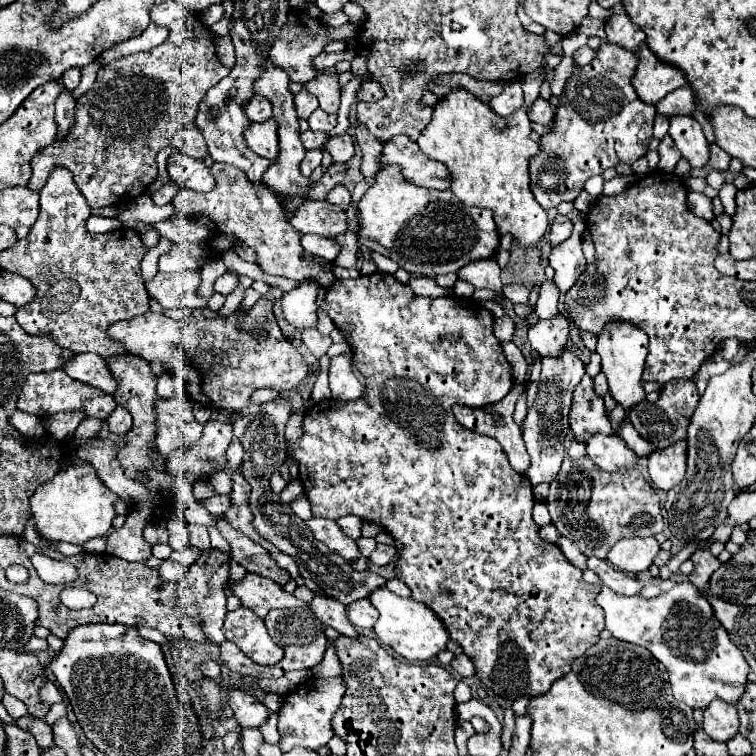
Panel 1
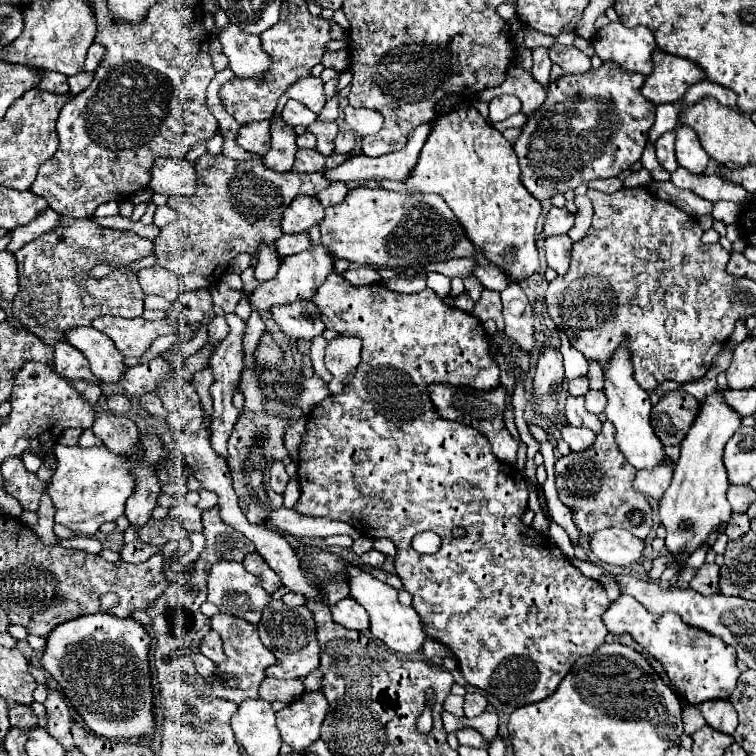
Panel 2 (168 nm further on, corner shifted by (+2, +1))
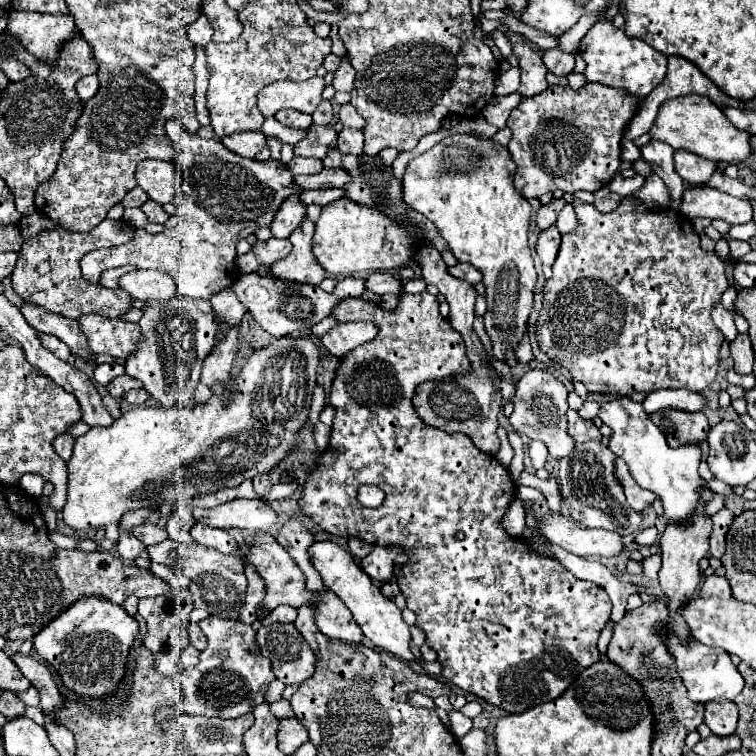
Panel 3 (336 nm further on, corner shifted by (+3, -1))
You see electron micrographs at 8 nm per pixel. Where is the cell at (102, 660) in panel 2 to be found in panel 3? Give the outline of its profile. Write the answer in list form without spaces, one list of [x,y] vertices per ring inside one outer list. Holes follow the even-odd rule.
[[[80,598],[70,610],[64,610],[50,626],[44,626],[34,636],[34,650],[50,662],[62,682],[90,698],[104,698],[112,694],[126,672],[128,650],[138,634],[138,622],[126,614],[118,604],[106,598]]]

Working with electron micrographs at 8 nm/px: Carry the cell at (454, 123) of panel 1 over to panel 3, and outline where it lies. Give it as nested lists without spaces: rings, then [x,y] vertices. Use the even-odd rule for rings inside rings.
[[[450,134],[442,138],[432,150],[408,162],[404,172],[404,202],[426,216],[446,240],[448,248],[460,262],[472,264],[482,272],[482,284],[486,288],[488,310],[484,314],[484,328],[492,342],[492,352],[500,362],[506,362],[508,354],[516,350],[528,328],[528,316],[534,304],[536,268],[528,248],[528,226],[532,206],[528,200],[516,192],[512,184],[514,160],[508,148],[496,144],[490,138],[474,138],[468,134]]]

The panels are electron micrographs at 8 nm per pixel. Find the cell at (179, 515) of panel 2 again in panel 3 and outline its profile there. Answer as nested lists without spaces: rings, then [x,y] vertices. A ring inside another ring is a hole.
[[[246,498],[226,502],[210,510],[194,508],[192,516],[196,518],[196,522],[220,530],[250,528],[266,532],[278,522],[278,514],[270,506],[266,506],[264,500],[246,500]]]

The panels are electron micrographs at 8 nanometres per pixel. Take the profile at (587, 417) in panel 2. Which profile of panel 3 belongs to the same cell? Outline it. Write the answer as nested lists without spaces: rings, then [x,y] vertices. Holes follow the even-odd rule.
[[[568,410],[568,434],[576,440],[576,444],[602,438],[600,430],[592,424],[592,420],[582,420],[576,410]]]

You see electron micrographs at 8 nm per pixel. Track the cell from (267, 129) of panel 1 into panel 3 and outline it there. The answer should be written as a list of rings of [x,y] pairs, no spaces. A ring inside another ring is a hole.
[[[234,132],[220,142],[244,158],[254,158],[266,146],[266,136],[262,132]]]

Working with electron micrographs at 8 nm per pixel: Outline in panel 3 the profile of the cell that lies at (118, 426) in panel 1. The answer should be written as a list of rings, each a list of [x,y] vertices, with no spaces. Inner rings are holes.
[[[124,374],[124,376],[116,376],[106,388],[108,388],[108,392],[112,394],[112,396],[122,396],[126,390],[130,390],[130,388],[140,388],[142,384],[136,380],[136,378],[130,378],[128,374]]]

